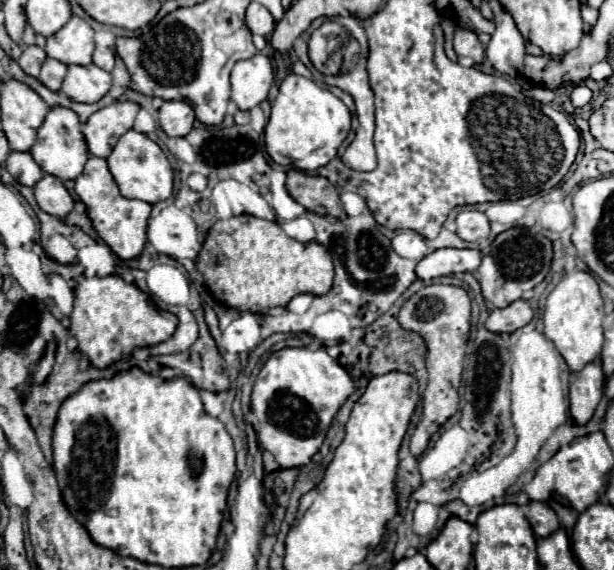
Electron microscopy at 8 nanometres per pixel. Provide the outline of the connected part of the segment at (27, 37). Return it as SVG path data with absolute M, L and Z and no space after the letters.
M25 25L25 33L23 33L21 43L23 45L39 45L39 47L45 47L45 37L41 37L39 33L35 33L31 25Z

